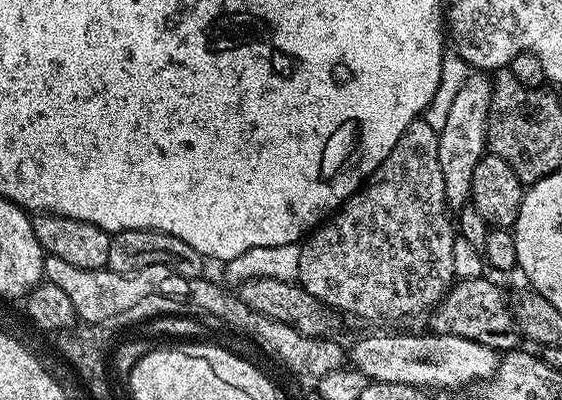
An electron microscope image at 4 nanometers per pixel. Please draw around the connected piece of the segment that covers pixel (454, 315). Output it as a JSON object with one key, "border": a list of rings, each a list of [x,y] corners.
{"border":[[[487,277],[457,281],[444,297],[439,307],[444,317],[447,333],[456,334],[466,340],[476,341],[500,351],[514,350],[521,345],[522,334],[514,317],[514,311],[505,291],[499,290]]]}

